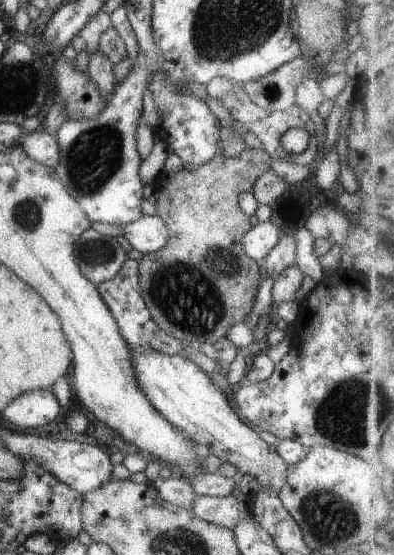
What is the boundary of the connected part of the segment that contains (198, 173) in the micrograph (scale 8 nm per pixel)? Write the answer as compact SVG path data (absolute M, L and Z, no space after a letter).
M247 146L247 148L237 155L235 158L230 158L224 153L220 152L208 161L207 163L201 164L199 167L181 170L180 172L161 172L156 183L156 213L161 219L167 224L170 236L167 243L159 250L154 253L147 253L145 257L139 261L138 267L138 280L141 288L141 293L148 307L149 313L152 315L153 321L168 334L174 335L177 339L187 345L197 345L201 343L211 343L214 344L217 340L222 340L226 337L227 331L230 327L235 324L240 324L244 321L245 316L251 311L253 307L253 302L259 300L260 290L259 287L259 265L255 260L252 260L246 255L242 249L242 243L240 242L244 233L249 231L251 228L251 221L249 221L250 216L245 215L238 204L238 197L243 192L251 192L253 184L257 181L258 177L261 177L263 173L270 169L271 157L265 150L256 150L255 148Z

